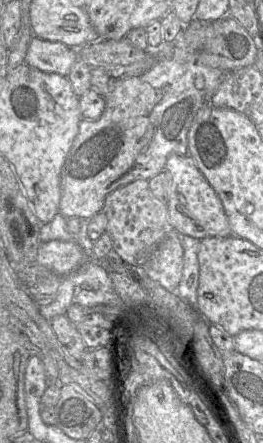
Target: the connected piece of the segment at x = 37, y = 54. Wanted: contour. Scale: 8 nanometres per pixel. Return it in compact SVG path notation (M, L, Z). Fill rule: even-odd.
M34 37L29 45L25 64L45 73L67 77L78 60L75 52L59 42L50 42Z

